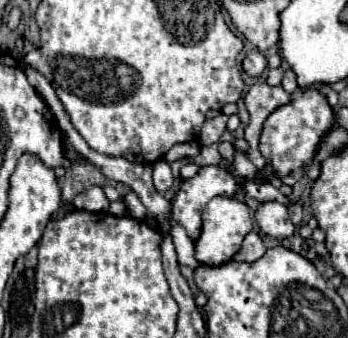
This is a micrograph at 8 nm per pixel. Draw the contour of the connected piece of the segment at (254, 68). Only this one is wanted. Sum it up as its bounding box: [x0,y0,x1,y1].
[242,51,266,77]

